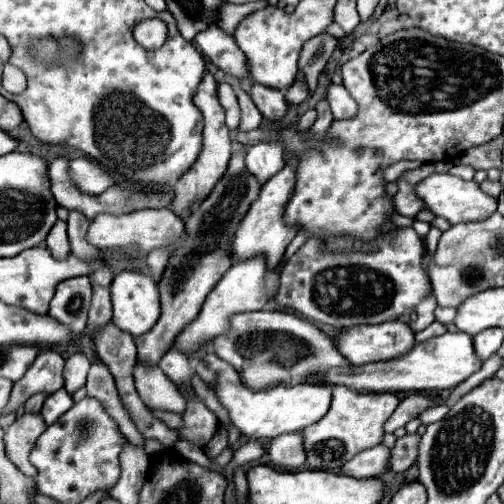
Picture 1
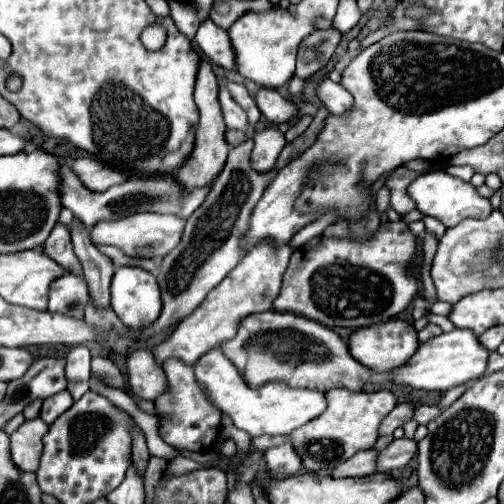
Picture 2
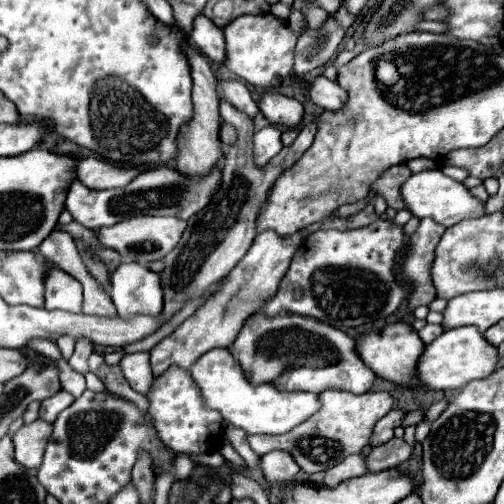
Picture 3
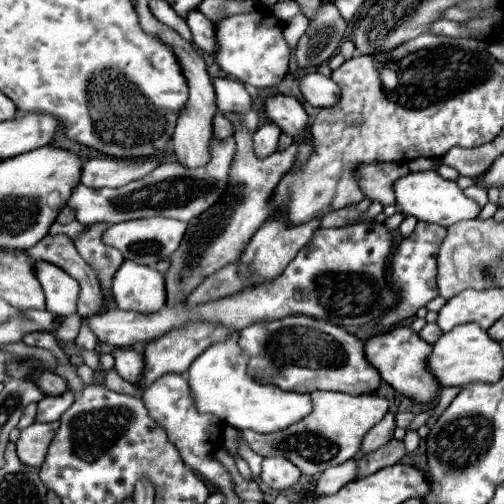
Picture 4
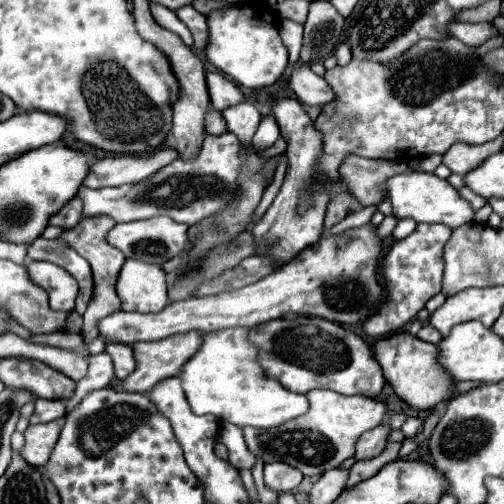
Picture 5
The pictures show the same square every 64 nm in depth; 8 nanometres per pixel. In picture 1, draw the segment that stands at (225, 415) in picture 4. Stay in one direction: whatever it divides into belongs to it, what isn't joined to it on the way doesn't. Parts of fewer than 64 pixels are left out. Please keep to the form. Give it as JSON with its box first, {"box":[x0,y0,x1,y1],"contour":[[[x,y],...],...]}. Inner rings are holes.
{"box":[196,352,332,440],"contour":[[[208,352],[202,360],[196,362],[196,374],[204,382],[212,380],[212,384],[216,384],[216,396],[220,404],[230,412],[232,424],[250,440],[266,440],[266,438],[276,438],[288,432],[300,432],[302,428],[318,422],[330,408],[332,390],[326,386],[278,384],[260,392],[252,392],[240,382],[238,372],[228,362],[220,360],[214,352]]]}

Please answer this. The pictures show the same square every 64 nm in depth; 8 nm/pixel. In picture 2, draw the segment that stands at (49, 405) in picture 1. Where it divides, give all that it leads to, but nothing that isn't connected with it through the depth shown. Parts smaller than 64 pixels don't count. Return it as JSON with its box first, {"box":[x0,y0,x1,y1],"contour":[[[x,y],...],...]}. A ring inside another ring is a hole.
{"box":[40,390,72,424],"contour":[[[62,390],[60,394],[54,394],[52,398],[46,398],[44,404],[42,404],[42,410],[40,410],[40,418],[46,422],[46,424],[52,424],[62,412],[66,412],[70,406],[72,406],[72,396],[68,390]]]}

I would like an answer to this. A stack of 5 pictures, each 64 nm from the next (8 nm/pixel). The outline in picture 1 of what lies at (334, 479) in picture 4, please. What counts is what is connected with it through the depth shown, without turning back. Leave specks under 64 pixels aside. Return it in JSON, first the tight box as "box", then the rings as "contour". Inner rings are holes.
{"box":[342,444,390,478],"contour":[[[378,444],[370,450],[364,450],[364,452],[356,454],[352,460],[348,460],[348,464],[342,466],[342,474],[352,476],[352,478],[380,476],[386,470],[388,456],[390,456],[390,450],[382,444]]]}

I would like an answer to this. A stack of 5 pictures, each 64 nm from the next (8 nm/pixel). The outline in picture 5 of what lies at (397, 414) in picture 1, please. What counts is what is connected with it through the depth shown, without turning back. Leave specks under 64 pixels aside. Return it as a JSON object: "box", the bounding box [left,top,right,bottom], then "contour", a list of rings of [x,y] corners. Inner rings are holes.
{"box":[354,424,390,460],"contour":[[[380,424],[378,428],[364,432],[364,436],[360,436],[360,440],[356,442],[354,458],[356,460],[368,460],[368,458],[378,456],[386,448],[386,436],[388,434],[390,434],[390,430],[386,424]]]}

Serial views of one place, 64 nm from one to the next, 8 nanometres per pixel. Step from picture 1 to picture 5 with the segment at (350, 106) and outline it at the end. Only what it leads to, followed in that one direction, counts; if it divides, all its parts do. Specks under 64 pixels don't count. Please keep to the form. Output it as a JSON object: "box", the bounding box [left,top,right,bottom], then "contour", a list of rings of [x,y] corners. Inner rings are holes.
{"box":[290,66,336,106],"contour":[[[300,66],[290,74],[290,88],[298,100],[308,106],[326,106],[336,96],[330,84],[308,66]]]}

